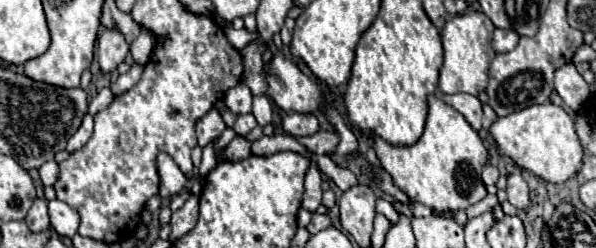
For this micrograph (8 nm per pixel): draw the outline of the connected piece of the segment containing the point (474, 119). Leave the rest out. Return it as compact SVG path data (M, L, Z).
M452 94L452 96L442 96L442 100L450 106L454 106L474 130L482 128L482 102L478 96L472 94Z

